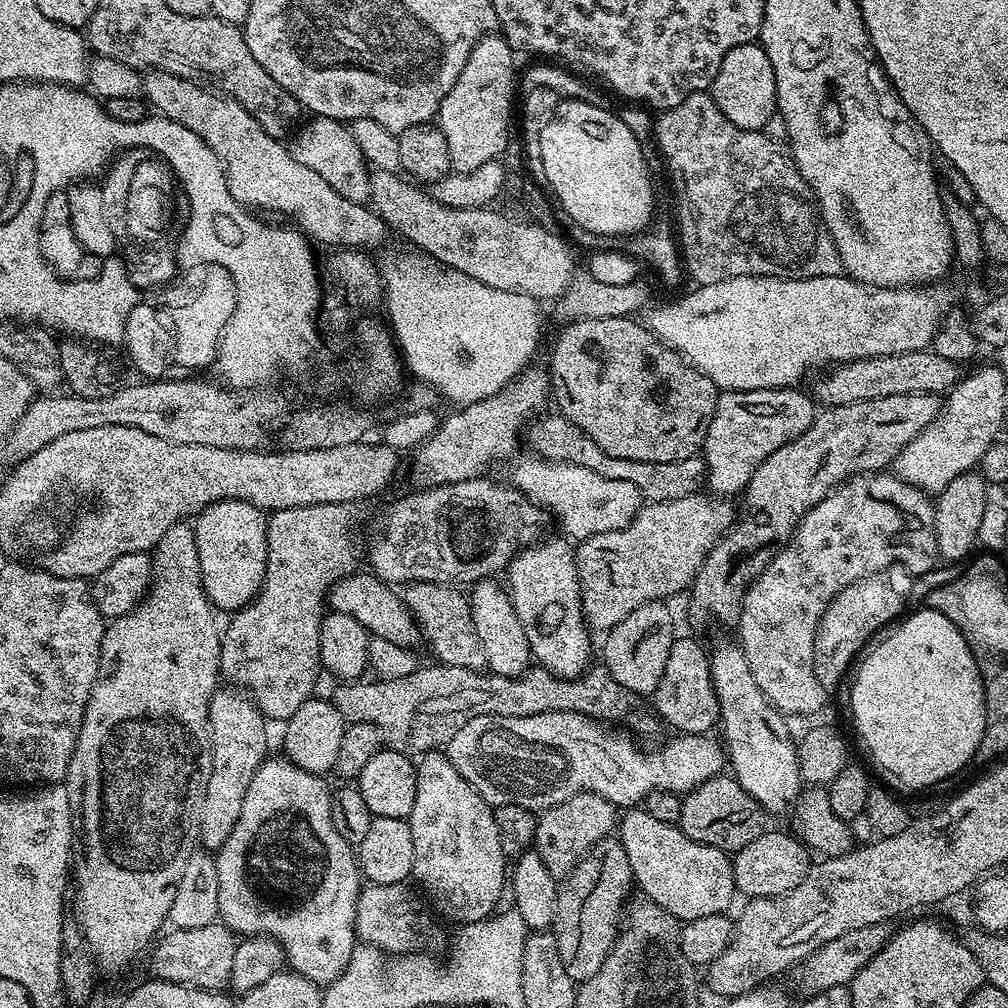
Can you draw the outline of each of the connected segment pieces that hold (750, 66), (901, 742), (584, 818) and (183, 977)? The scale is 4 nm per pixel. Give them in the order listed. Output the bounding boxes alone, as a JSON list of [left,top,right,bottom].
[[710,42,776,131],[852,606,988,788],[534,792,618,878],[151,922,237,992]]

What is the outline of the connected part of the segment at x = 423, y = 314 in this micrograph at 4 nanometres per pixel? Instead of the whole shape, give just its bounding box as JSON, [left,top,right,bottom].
[382,250,541,406]

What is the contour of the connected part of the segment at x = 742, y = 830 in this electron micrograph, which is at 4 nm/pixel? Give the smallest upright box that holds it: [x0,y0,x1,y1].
[678,774,766,854]

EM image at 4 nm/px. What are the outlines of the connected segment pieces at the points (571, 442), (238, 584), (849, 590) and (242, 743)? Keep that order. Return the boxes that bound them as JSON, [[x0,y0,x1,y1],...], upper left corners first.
[[526,414,708,504],[194,500,268,614],[814,561,914,696],[198,686,269,850]]

